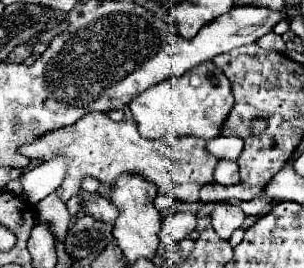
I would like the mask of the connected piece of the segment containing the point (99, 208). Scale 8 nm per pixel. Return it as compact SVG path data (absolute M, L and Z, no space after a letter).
M93 196L89 202L83 204L83 208L87 210L87 214L91 214L93 218L105 222L105 224L115 224L117 220L117 206L113 206L109 200L101 198L101 196Z

